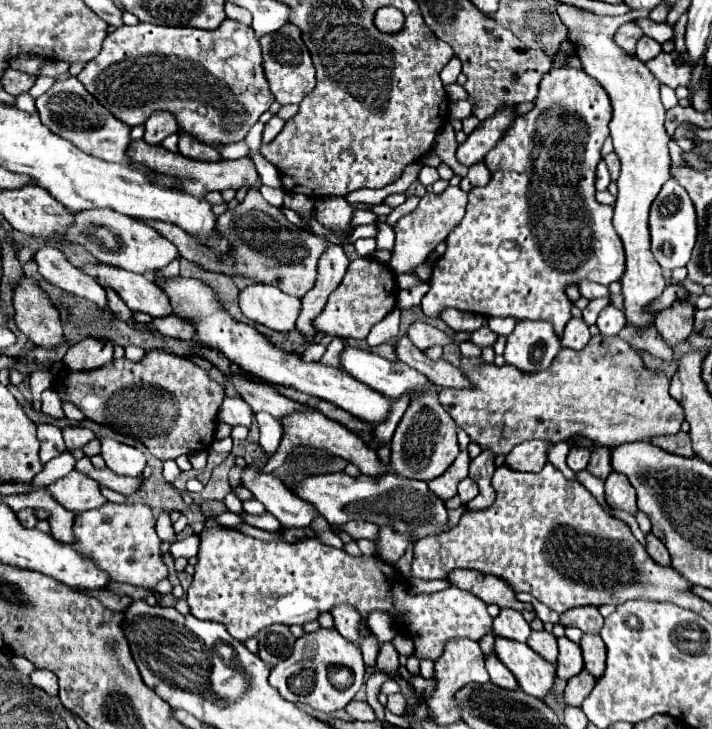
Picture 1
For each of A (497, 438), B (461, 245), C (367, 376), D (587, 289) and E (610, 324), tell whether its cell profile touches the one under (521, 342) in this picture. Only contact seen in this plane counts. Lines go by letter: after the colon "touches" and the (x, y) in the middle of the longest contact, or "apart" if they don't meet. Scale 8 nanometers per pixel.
A: touches (534, 371)
B: touches (542, 320)
C: apart
D: apart
E: apart

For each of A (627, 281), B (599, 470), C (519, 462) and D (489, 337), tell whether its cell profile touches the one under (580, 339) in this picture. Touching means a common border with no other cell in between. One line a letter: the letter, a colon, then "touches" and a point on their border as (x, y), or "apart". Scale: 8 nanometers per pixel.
A: apart
B: apart
C: apart
D: apart

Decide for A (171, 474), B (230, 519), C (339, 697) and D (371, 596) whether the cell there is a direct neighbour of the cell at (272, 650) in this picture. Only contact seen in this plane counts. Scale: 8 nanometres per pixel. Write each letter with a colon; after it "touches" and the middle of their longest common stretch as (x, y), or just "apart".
A: apart
B: apart
C: touches (286, 656)
D: touches (271, 625)

